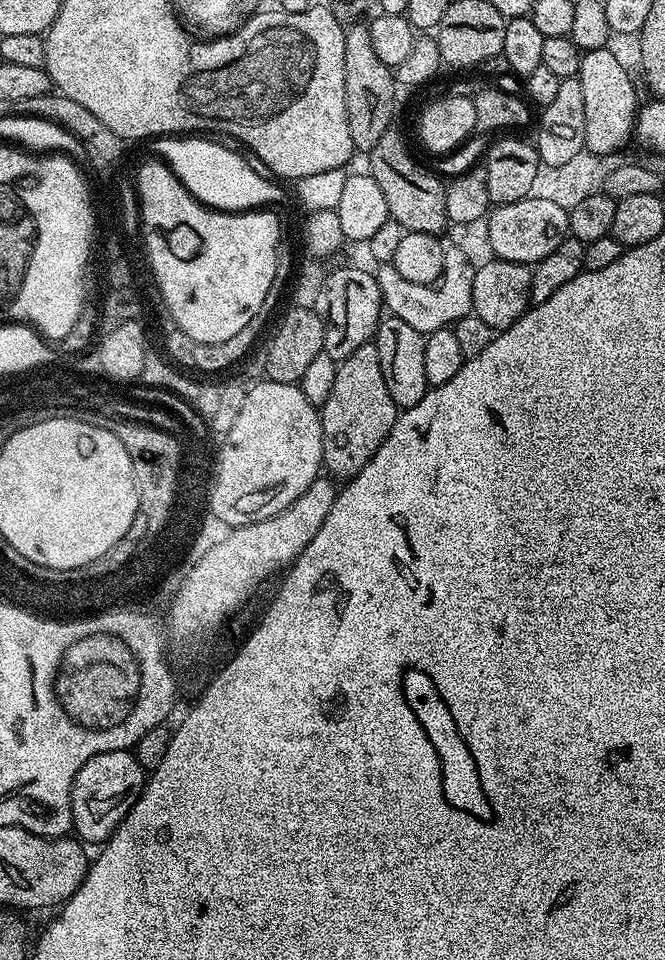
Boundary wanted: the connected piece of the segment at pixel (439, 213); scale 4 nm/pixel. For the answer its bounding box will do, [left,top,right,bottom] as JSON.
[366,126,450,236]

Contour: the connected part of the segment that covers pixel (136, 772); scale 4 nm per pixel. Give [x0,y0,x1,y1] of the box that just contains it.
[72,751,146,845]

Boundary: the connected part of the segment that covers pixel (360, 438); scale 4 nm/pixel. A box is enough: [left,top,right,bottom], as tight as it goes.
[318,343,398,482]

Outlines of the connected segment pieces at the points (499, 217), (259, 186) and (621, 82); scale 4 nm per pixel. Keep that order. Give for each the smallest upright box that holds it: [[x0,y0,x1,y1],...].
[[487,194,569,266],[155,138,286,218],[579,46,638,158]]

